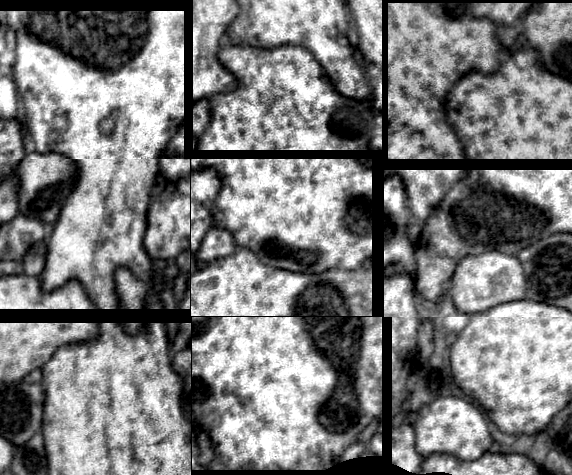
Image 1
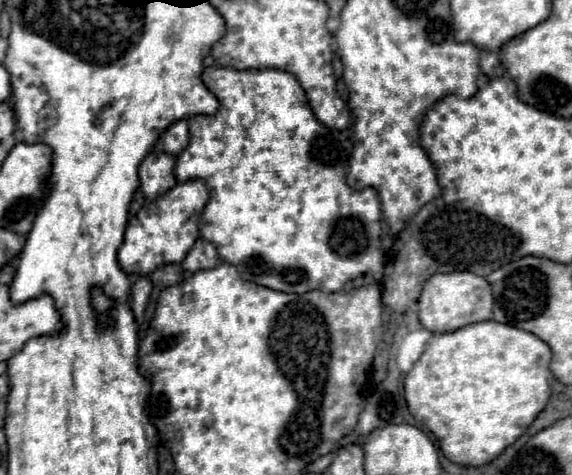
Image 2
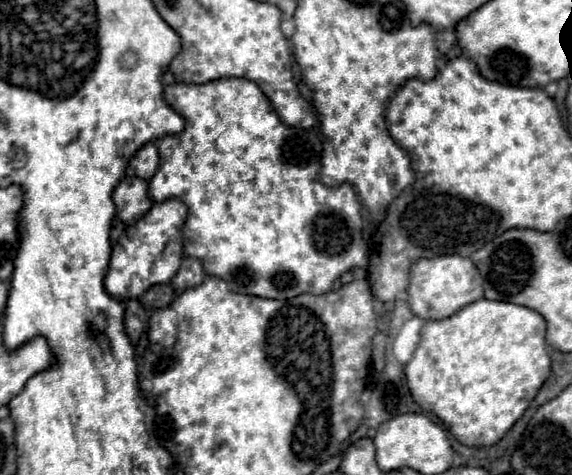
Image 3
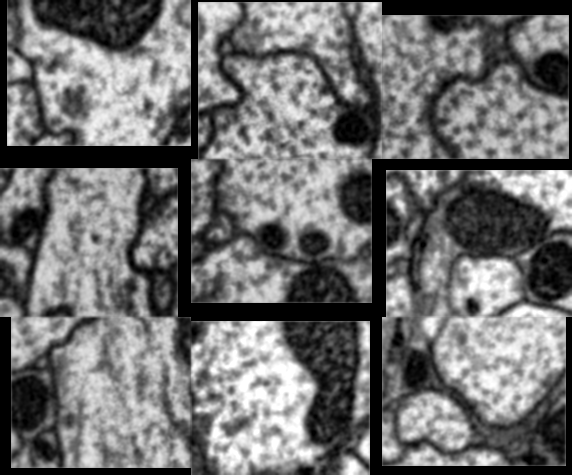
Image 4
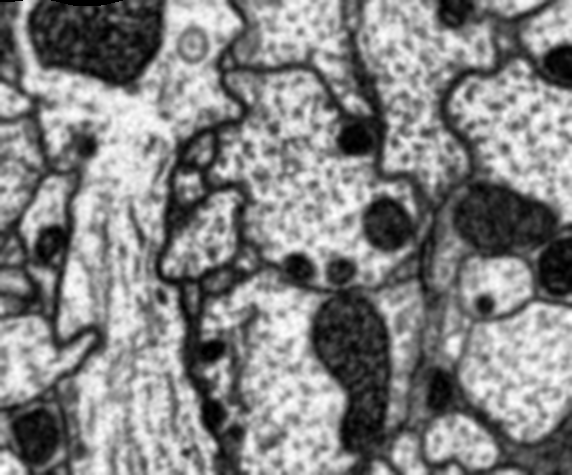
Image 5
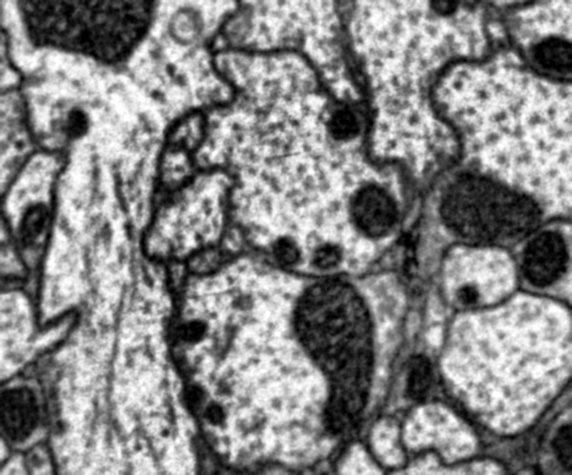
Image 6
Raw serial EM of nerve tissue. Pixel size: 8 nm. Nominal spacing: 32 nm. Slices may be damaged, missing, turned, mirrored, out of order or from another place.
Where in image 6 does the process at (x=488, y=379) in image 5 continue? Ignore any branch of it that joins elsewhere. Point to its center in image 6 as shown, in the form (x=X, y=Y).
(x=506, y=364)

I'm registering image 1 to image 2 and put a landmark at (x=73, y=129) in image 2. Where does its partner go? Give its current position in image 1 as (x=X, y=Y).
(x=84, y=137)

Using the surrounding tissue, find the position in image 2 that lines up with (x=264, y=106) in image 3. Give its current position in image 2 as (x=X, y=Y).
(x=299, y=100)

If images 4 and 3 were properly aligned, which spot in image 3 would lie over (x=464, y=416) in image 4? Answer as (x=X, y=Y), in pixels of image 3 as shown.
(x=442, y=438)

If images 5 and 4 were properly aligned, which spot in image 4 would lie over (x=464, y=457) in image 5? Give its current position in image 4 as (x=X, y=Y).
(x=437, y=437)

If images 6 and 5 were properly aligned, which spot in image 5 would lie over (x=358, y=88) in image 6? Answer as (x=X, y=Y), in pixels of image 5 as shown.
(x=368, y=102)

